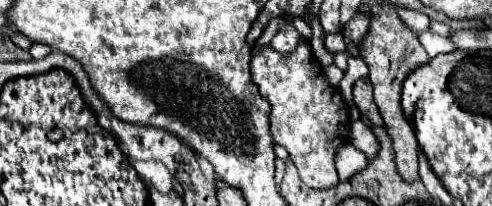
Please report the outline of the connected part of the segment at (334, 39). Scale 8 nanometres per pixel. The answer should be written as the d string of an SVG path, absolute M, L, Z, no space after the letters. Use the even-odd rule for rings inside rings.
M337 32L337 34L325 34L325 46L329 48L329 52L337 54L337 52L345 52L345 42L343 42L343 34Z

